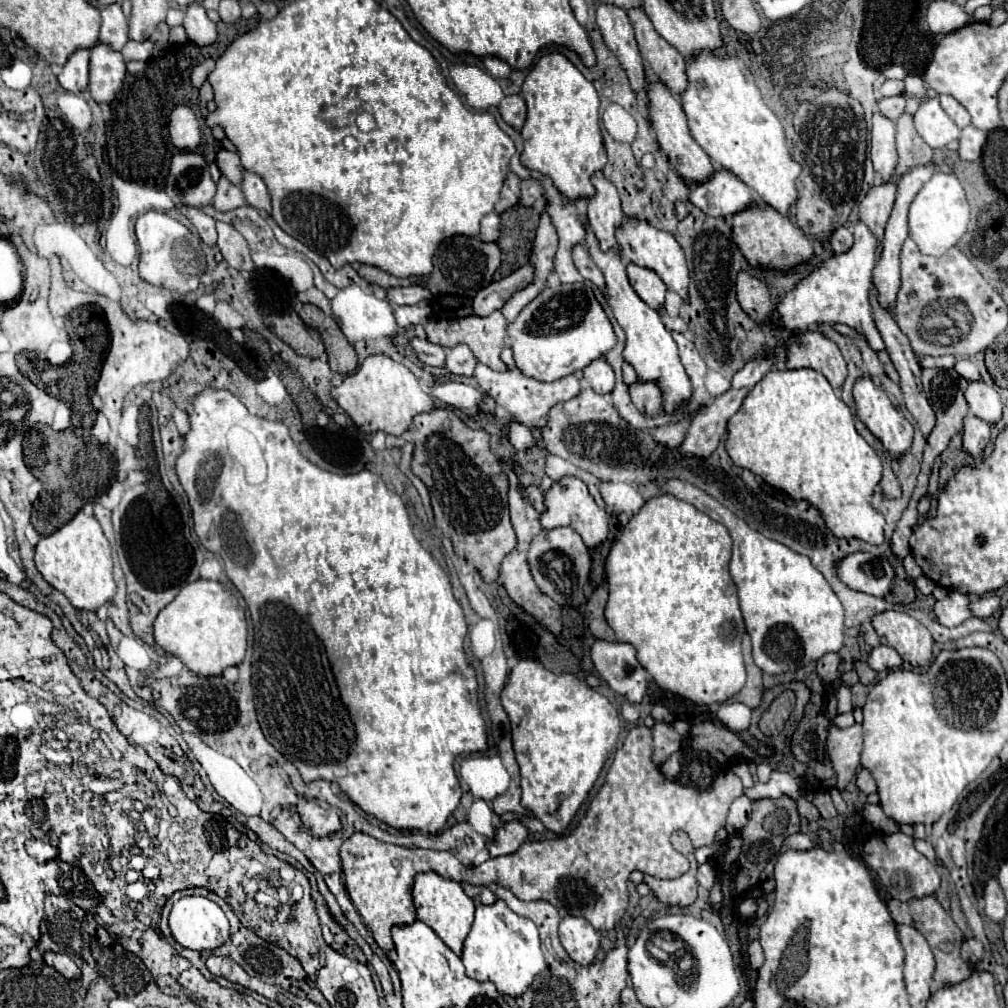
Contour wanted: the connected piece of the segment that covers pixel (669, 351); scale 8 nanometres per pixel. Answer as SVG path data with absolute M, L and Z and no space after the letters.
M581 215L581 223L585 227L585 243L587 243L587 251L591 255L591 259L595 261L595 265L603 271L605 275L605 283L607 283L607 301L609 307L613 309L613 315L617 319L617 323L623 327L625 335L627 335L627 343L625 343L625 351L623 357L625 361L629 361L639 379L641 381L659 381L661 389L663 389L663 407L665 411L675 411L679 401L691 397L691 383L689 377L679 361L679 353L677 353L677 343L673 341L671 333L665 329L665 325L659 319L659 313L655 309L651 309L631 287L627 273L625 273L625 265L621 261L621 253L619 249L609 249L609 251L601 251L599 243L595 241L595 235L591 233L591 227L587 225L587 215Z

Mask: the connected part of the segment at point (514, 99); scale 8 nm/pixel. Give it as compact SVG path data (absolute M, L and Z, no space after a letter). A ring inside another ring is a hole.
M507 95L499 105L499 113L509 125L513 125L519 131L525 123L525 117L527 117L523 97L521 95Z

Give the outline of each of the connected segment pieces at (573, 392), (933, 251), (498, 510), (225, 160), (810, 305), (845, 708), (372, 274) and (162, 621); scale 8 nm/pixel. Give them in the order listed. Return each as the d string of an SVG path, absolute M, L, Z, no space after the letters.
M509 347L503 349L501 359L507 365L505 373L495 373L487 365L477 363L473 377L477 379L481 389L487 395L491 395L517 423L523 423L531 429L541 429L543 425L547 425L547 413L553 405L557 405L561 401L569 401L571 397L577 397L581 393L581 381L575 375L567 375L567 377L557 379L553 383L543 383L543 381L535 381L535 377L523 377L523 373L519 373Z
M933 173L933 177L923 185L909 209L909 233L917 247L925 255L943 255L953 247L967 231L969 223L969 203L961 181L955 173Z
M433 409L413 417L409 439L415 443L413 473L431 493L435 525L451 539L455 553L477 567L483 581L499 579L499 565L517 545L507 507L507 475L489 449L489 433L471 429L453 409Z
M221 149L217 153L217 165L221 169L221 173L233 183L233 185L241 185L243 173L241 173L241 161L237 153L231 153L227 149Z
M859 221L855 229L853 249L841 255L833 255L829 261L825 261L819 269L815 269L809 277L805 277L791 293L787 293L779 301L777 305L779 321L775 321L773 325L775 341L779 343L783 341L783 337L805 333L821 323L847 323L865 335L871 349L875 351L885 349L883 339L875 327L871 303L869 303L871 269L877 261L877 253L875 253L877 245L879 239L867 229L867 225Z
M841 685L837 691L837 711L839 713L849 713L853 711L853 703L851 703L851 689L847 685Z
M361 265L357 273L359 273L365 281L369 281L369 283L373 283L373 285L381 285L381 287L385 287L385 289L411 285L409 279L407 279L407 281L405 281L405 279L397 279L397 277L393 277L393 275L385 273L385 271L381 271L379 267L371 267L371 265Z
M197 579L159 611L153 626L157 645L183 661L197 675L221 675L225 667L239 665L247 649L247 621L237 597L219 581Z

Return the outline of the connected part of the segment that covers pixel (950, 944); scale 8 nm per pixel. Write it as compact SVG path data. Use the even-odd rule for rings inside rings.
M931 895L931 897L923 897L923 899L911 899L911 901L897 901L891 899L889 901L889 913L893 917L895 923L905 923L905 925L913 925L917 931L923 933L923 937L929 941L931 951L935 955L937 967L935 967L935 975L933 979L937 981L937 985L955 985L965 981L971 975L971 965L965 963L959 955L961 949L961 941L963 941L963 933L961 929L953 923L951 915L941 907L941 903Z

